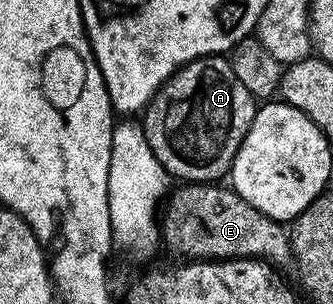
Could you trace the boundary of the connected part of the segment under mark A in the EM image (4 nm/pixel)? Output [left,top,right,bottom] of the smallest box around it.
[141,55,257,184]

